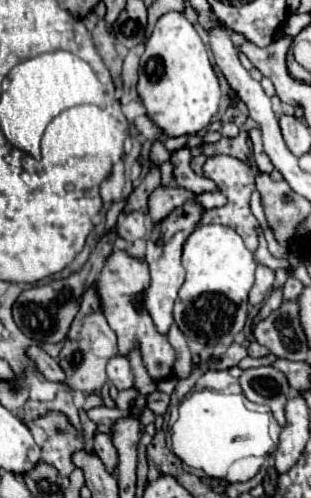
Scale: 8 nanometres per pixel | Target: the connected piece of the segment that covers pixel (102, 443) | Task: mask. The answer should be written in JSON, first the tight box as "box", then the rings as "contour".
{"box":[95,433,117,477],"contour":[[[107,433],[95,435],[95,453],[103,461],[105,469],[115,477],[115,471],[117,471],[117,449],[113,447],[111,435],[107,435]]]}

